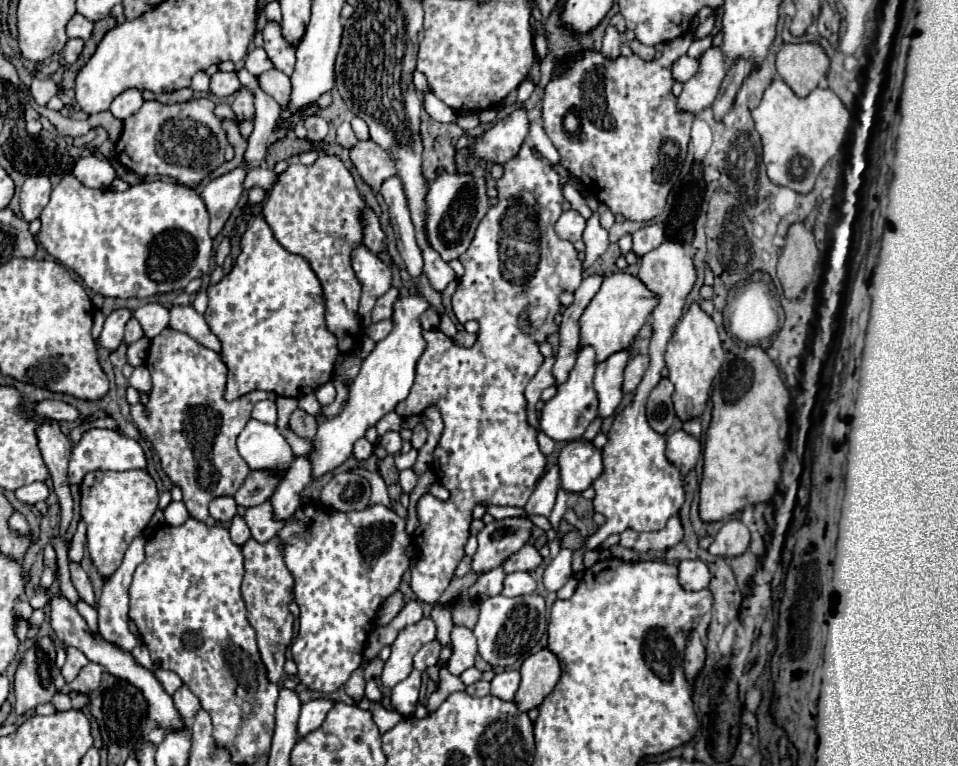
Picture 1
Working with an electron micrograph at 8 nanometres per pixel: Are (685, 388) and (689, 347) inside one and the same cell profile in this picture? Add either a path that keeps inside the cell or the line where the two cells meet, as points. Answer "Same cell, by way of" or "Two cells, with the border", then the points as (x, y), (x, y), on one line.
Same cell, by way of (683, 368)

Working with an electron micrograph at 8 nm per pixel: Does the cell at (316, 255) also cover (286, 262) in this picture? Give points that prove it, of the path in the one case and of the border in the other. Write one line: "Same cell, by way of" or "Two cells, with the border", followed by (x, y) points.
Two cells, with the border (262, 212), (276, 240), (288, 252), (293, 252), (306, 258), (312, 270), (316, 273), (322, 285), (326, 303), (325, 323), (332, 334)

